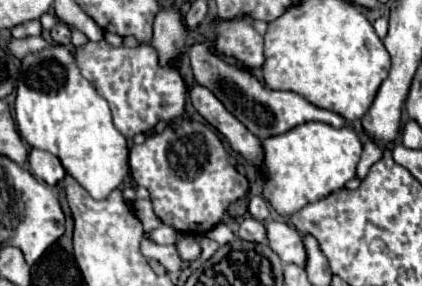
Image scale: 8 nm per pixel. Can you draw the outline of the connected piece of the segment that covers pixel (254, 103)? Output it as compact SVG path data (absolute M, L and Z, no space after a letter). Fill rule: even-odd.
M208 43L190 45L186 55L188 55L190 67L192 67L192 81L196 85L202 85L202 87L210 89L222 101L222 105L226 105L226 109L242 125L246 125L246 129L250 133L254 133L258 139L268 139L268 137L282 135L282 133L286 133L286 131L290 131L290 129L294 129L302 123L308 123L308 121L322 121L322 123L328 123L336 129L350 125L342 115L338 115L334 111L328 111L328 109L320 109L320 107L312 105L310 101L306 101L304 97L300 97L294 91L268 89L266 85L262 85L252 75L252 71L226 63L218 53L214 53L214 49Z

